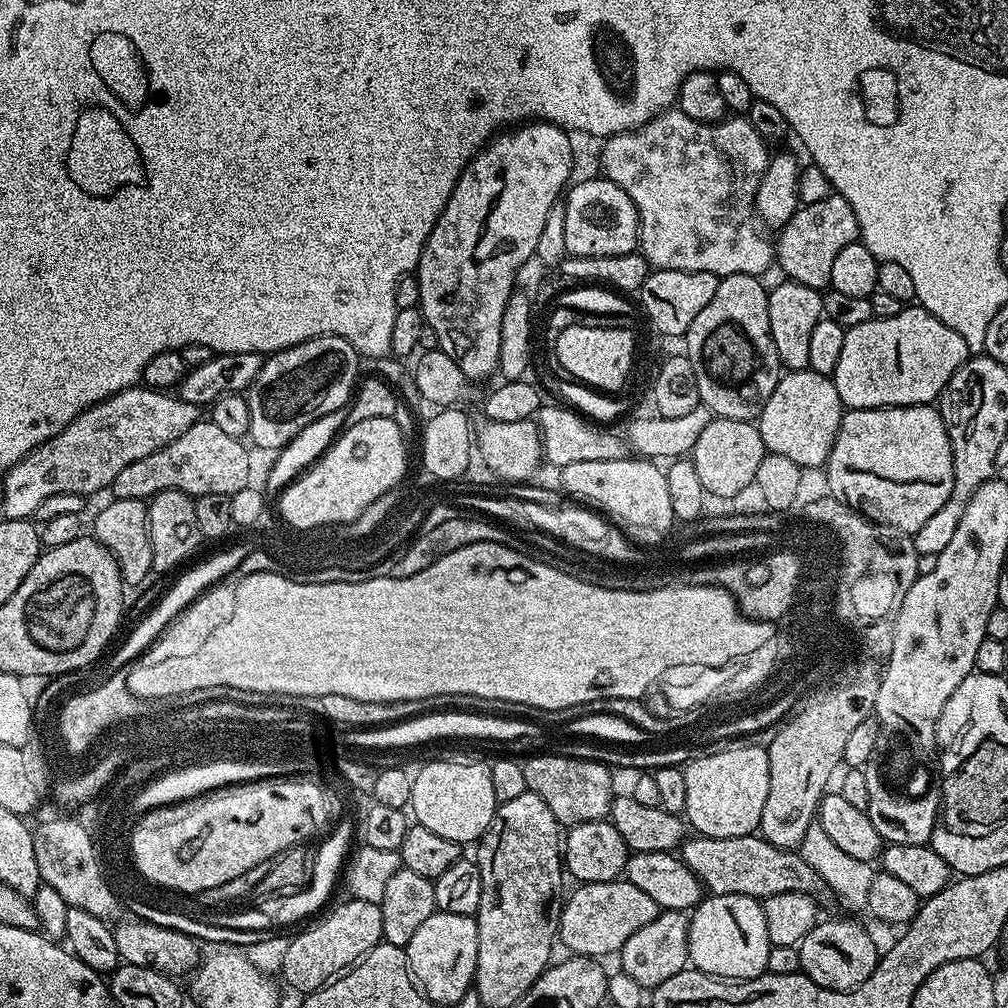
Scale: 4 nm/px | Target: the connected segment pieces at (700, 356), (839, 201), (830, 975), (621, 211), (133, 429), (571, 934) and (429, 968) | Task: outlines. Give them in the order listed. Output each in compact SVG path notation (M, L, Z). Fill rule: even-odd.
M746 274L723 277L714 298L690 322L686 333L686 355L698 380L700 403L721 420L755 421L782 375L770 334L769 289L760 283L757 277Z
M831 194L820 202L805 204L797 208L790 218L790 222L786 222L786 226L779 229L777 236L780 237L775 237L774 260L778 268L780 264L781 270L784 271L783 275L787 279L802 282L802 286L824 290L830 285L830 270L838 258L838 253L846 246L857 243L859 234L858 218L854 214L850 202L846 202L846 198Z
M824 920L800 939L800 972L809 976L819 988L829 988L839 992L849 992L857 988L870 974L874 974L881 953L876 952L872 936L856 920Z
M606 178L599 179L584 180L581 184L573 183L567 189L566 250L568 256L602 258L637 251L640 220L634 202L630 202L630 194L626 194L622 186Z
M137 386L135 388L128 388L125 392L114 394L108 400L102 401L101 404L96 404L93 408L88 408L81 416L76 416L72 420L70 426L66 430L62 430L53 440L48 441L47 444L38 446L26 458L18 461L14 467L6 473L3 473L2 480L4 480L4 512L2 512L5 520L27 520L35 517L36 511L46 501L46 498L51 498L56 494L76 494L85 498L92 498L95 492L111 489L114 478L118 478L120 471L130 466L132 462L138 462L140 458L146 458L148 454L154 454L158 450L162 450L164 446L170 446L170 442L174 442L174 438L182 438L182 434L186 434L188 430L202 419L201 409L195 404L186 402L180 399L179 395L173 394L168 390L157 390L147 386Z
M627 878L611 880L610 882L598 882L597 884L580 884L576 889L571 889L570 895L563 901L560 909L560 930L558 940L561 945L565 944L569 953L578 956L590 956L593 958L605 958L611 954L619 953L621 946L635 934L642 930L646 922L654 922L662 909L656 905L654 898L649 898L643 890L638 890Z
M437 910L418 926L408 947L408 968L424 995L442 1006L457 1006L474 986L478 966L478 926L475 916L446 914Z

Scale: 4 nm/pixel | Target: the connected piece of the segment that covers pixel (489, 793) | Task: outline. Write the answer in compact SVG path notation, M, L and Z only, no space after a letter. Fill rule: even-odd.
M435 760L419 765L410 812L415 823L426 826L426 830L434 830L434 834L442 834L442 838L450 838L450 842L467 846L471 840L479 841L487 832L497 807L494 778L487 763Z

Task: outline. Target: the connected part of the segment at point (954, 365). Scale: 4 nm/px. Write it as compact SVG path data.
M906 306L902 310L902 314L894 314L894 318L873 318L862 322L862 326L854 326L846 331L846 342L842 342L842 355L838 358L838 366L834 373L836 389L840 395L840 402L845 409L850 408L901 408L903 404L932 404L939 401L940 393L944 387L950 382L950 378L954 378L954 374L964 365L970 358L970 353L966 342L962 342L962 334L958 334L958 330L950 330L950 326L946 326L946 322L942 322L938 318L934 318L934 314L930 314L926 309L919 306Z

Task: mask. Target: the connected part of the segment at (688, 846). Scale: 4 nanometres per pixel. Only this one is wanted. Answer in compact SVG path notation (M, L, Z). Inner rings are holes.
M753 834L738 838L710 838L697 835L696 840L685 839L678 849L684 864L700 880L711 895L746 894L763 898L787 892L816 894L822 888L818 874L801 858L799 851L779 848Z

